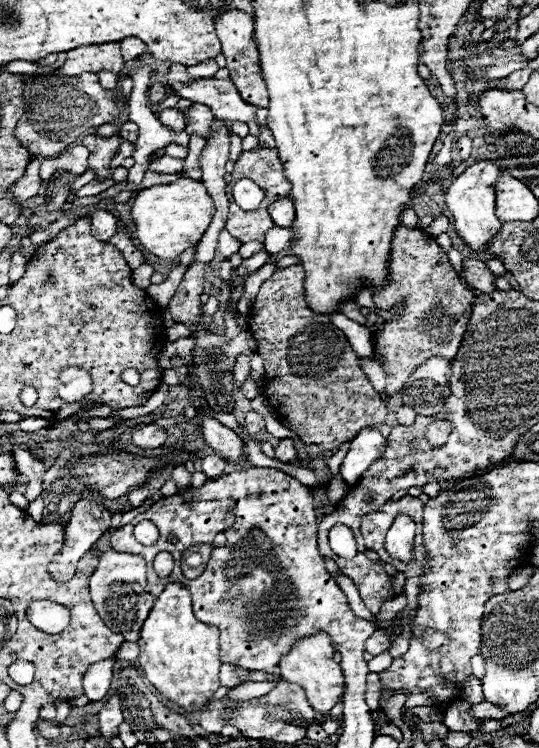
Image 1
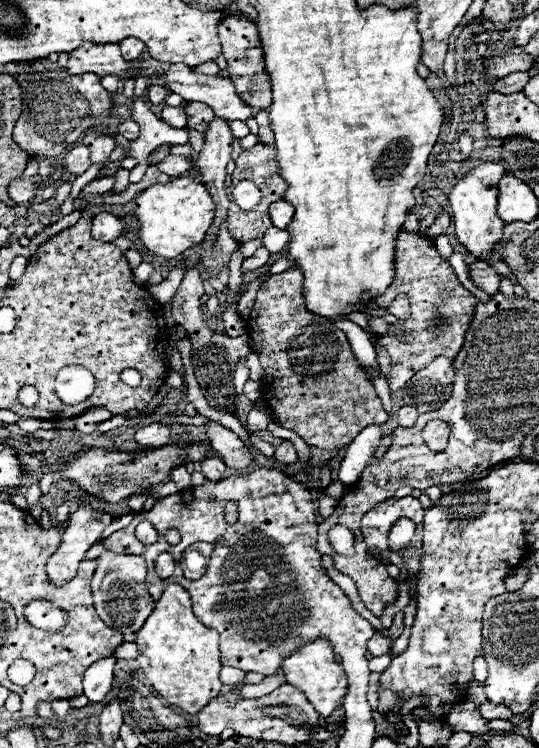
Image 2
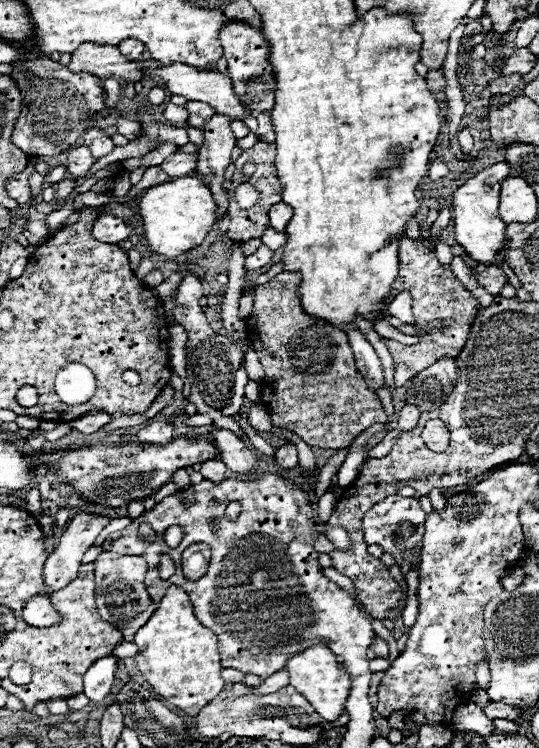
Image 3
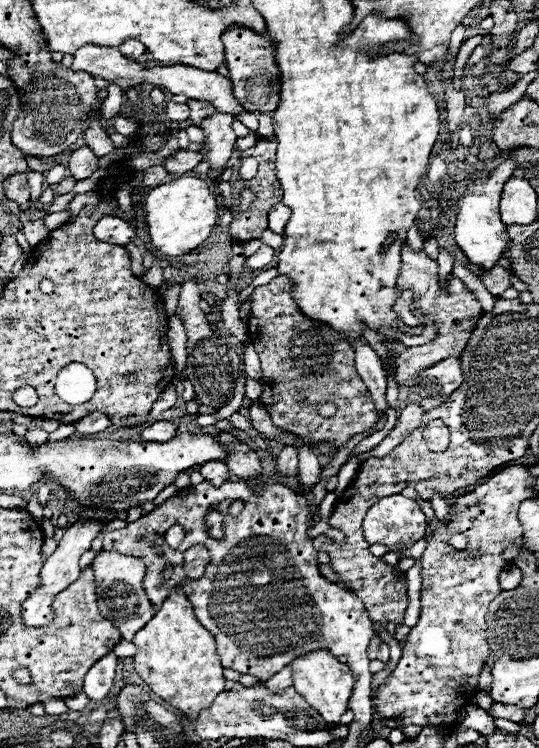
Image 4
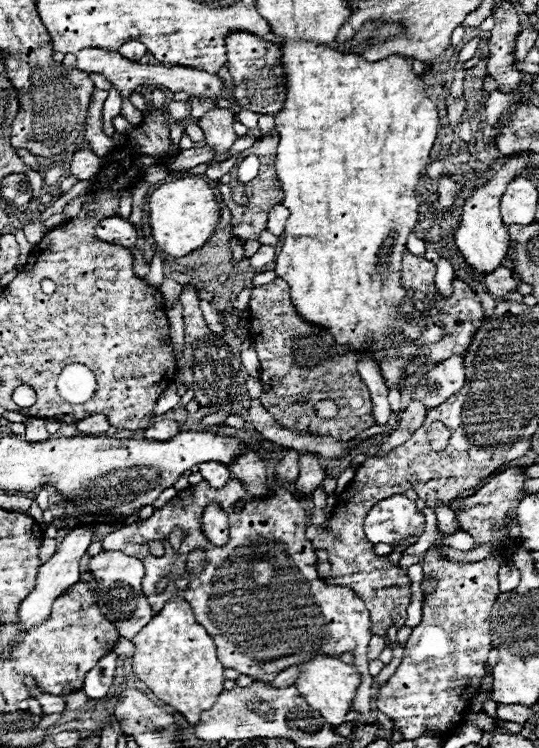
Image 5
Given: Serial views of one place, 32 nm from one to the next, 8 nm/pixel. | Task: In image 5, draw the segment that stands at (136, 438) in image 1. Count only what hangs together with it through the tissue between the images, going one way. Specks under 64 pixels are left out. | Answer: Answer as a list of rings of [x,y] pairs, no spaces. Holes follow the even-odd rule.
[[[158,420],[150,428],[146,428],[144,436],[148,440],[168,440],[180,432],[180,424],[176,420]]]

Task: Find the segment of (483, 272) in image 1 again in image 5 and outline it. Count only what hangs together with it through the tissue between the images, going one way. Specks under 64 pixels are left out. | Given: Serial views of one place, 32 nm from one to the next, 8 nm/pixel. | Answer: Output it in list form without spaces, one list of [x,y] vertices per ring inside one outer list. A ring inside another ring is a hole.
[[[502,266],[496,272],[484,276],[484,284],[486,284],[488,292],[492,296],[496,296],[496,298],[502,298],[502,296],[506,296],[510,292],[516,292],[520,282],[522,282],[520,274],[516,274],[514,270],[510,270],[506,266]]]

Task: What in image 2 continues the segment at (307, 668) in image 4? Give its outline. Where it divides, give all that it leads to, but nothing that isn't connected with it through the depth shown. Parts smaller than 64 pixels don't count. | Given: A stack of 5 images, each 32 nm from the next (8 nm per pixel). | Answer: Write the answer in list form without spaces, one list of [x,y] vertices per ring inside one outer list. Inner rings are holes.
[[[320,638],[316,642],[302,646],[300,650],[296,650],[292,656],[288,656],[284,660],[282,670],[286,674],[288,684],[292,684],[300,692],[304,692],[308,702],[314,706],[314,710],[322,718],[330,718],[334,714],[334,710],[344,704],[344,696],[348,692],[348,680],[346,680],[344,668],[338,662],[334,662],[334,652],[332,652],[328,640]]]

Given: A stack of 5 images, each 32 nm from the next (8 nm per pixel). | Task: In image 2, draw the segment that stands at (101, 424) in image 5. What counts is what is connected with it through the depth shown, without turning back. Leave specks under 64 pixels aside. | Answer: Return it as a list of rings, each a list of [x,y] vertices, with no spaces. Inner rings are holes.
[[[94,408],[94,410],[88,410],[82,416],[74,418],[74,428],[84,434],[92,434],[96,430],[96,424],[106,422],[110,418],[112,418],[112,414],[106,408]]]

